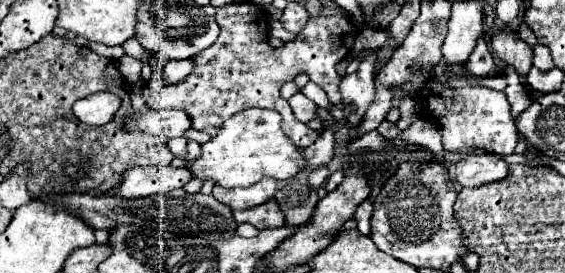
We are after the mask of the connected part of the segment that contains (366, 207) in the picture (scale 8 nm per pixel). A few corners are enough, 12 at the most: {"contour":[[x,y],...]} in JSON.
{"contour":[[363,201],[357,207],[353,221],[361,235],[369,235],[369,217],[373,203]]}

